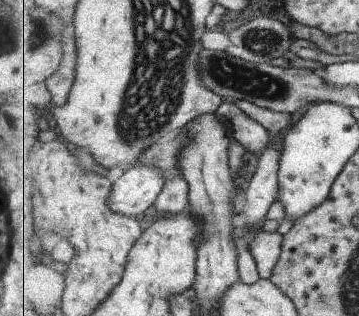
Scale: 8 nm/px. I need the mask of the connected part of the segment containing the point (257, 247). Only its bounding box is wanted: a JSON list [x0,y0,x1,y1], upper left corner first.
[248,232,284,280]

